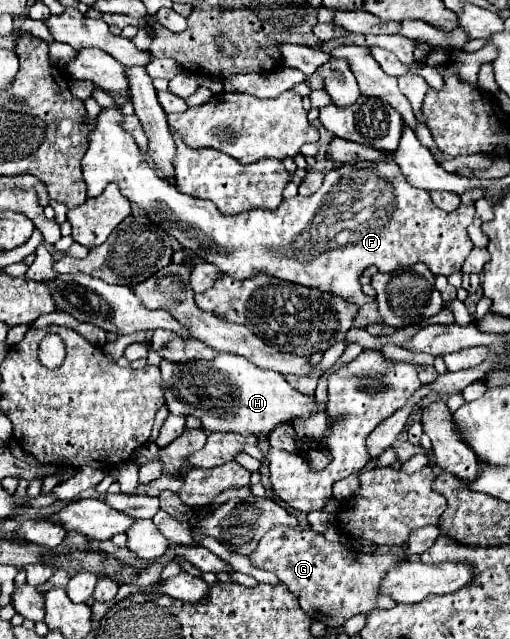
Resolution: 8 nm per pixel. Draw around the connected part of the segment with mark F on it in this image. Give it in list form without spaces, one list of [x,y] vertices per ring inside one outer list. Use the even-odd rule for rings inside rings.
[[[120,103],[114,107],[102,109],[96,117],[96,125],[90,131],[88,139],[88,151],[82,159],[82,171],[84,181],[88,185],[88,197],[96,197],[104,191],[108,183],[116,183],[124,197],[132,203],[136,203],[154,223],[164,227],[170,235],[174,235],[182,247],[198,251],[198,257],[206,259],[208,263],[220,267],[220,271],[228,273],[234,279],[248,279],[256,273],[266,273],[284,281],[300,283],[306,287],[316,287],[322,291],[334,291],[338,295],[344,295],[344,299],[356,303],[360,307],[354,325],[366,327],[370,323],[378,323],[378,307],[372,297],[366,297],[360,289],[360,275],[368,265],[376,265],[384,273],[392,273],[400,267],[408,267],[416,261],[422,261],[434,275],[452,275],[460,271],[464,259],[472,251],[472,243],[466,235],[466,227],[474,219],[474,203],[466,205],[460,203],[458,211],[442,211],[438,209],[428,191],[420,191],[412,187],[404,175],[400,173],[400,167],[392,159],[370,163],[348,163],[338,169],[326,171],[324,183],[318,193],[312,197],[296,195],[288,201],[282,201],[278,209],[266,211],[266,209],[254,209],[240,215],[224,217],[218,213],[212,201],[194,199],[188,195],[182,195],[174,185],[168,185],[158,173],[156,167],[146,161],[146,155],[136,145],[134,137],[122,127],[124,113],[120,109]]]

